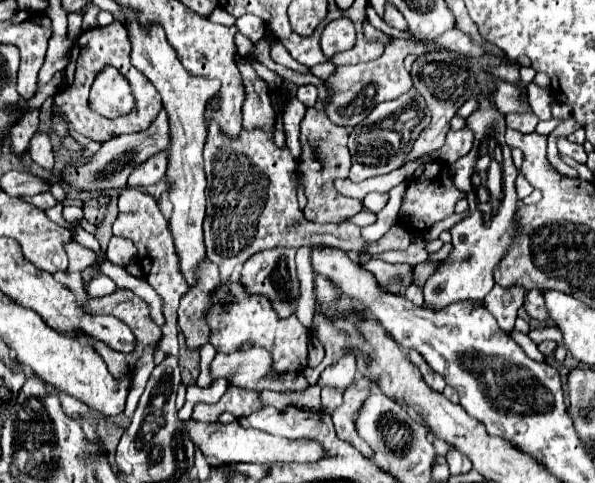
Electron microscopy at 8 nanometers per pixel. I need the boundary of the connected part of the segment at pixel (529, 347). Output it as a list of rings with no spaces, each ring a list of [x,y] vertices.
[[[514,330],[510,336],[512,336],[512,340],[514,340],[514,342],[516,342],[524,352],[526,352],[528,358],[532,358],[532,360],[537,362],[545,362],[546,356],[540,354],[540,350],[536,350],[536,344],[534,344],[526,334],[520,334],[520,332]]]

